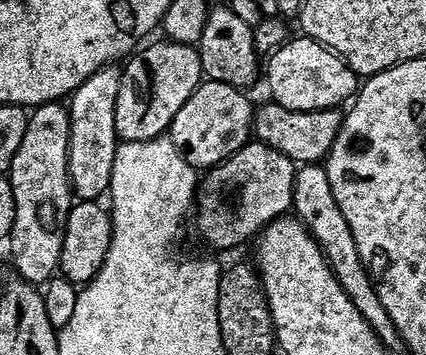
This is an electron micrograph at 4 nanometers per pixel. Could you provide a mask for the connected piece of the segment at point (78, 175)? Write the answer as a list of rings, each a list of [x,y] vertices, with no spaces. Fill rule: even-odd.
[[[116,63],[106,64],[95,70],[67,100],[69,109],[69,184],[77,200],[100,201],[109,191],[111,170],[115,166],[118,146],[115,130],[115,102],[119,98],[121,68]]]

